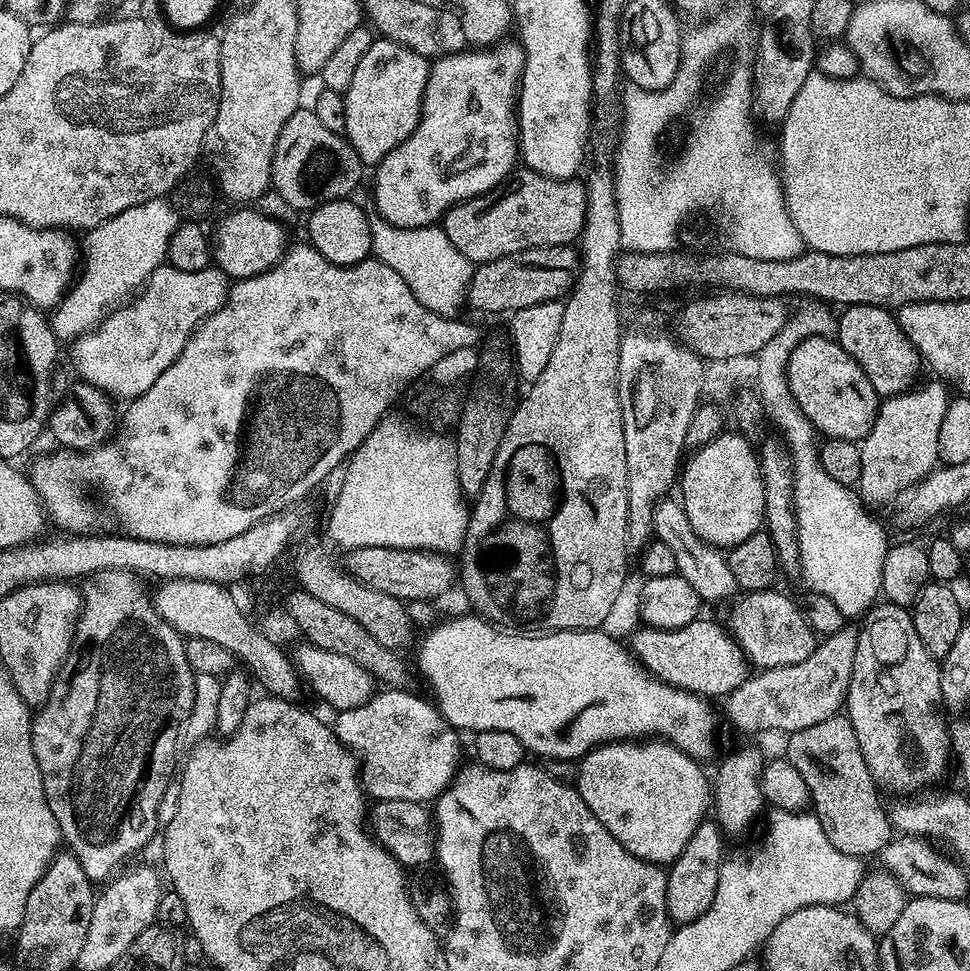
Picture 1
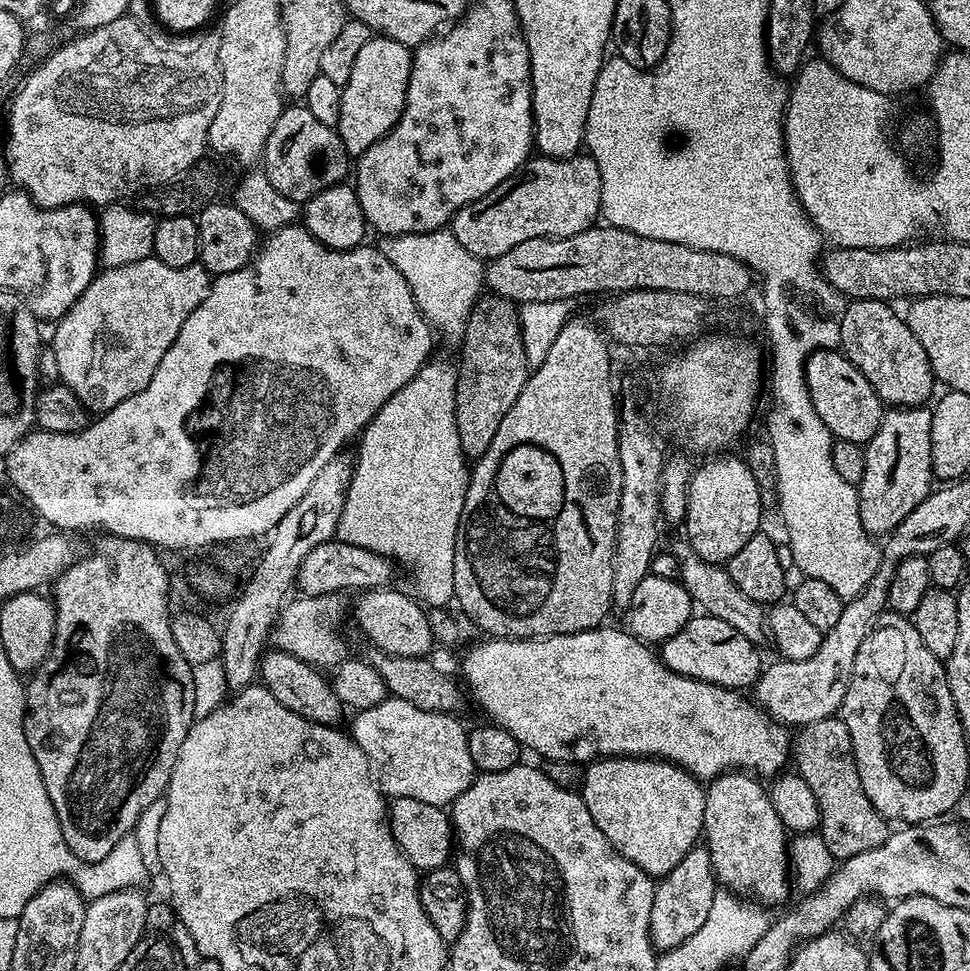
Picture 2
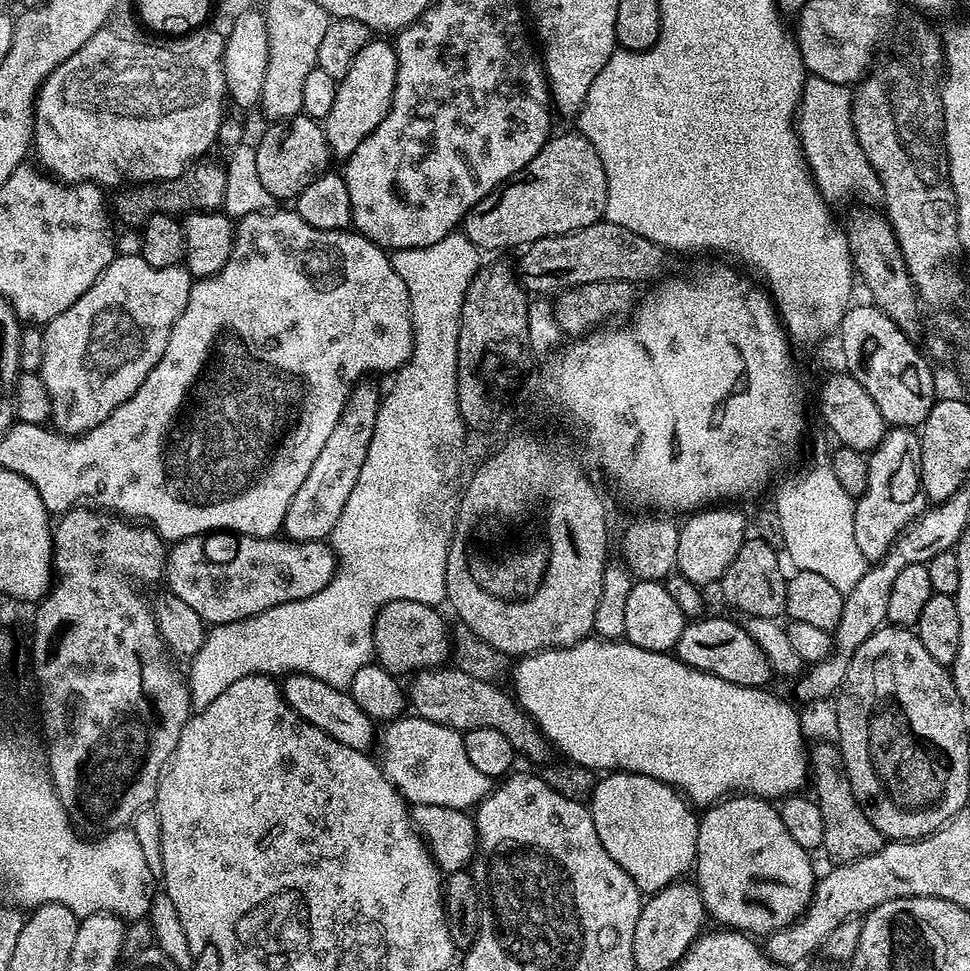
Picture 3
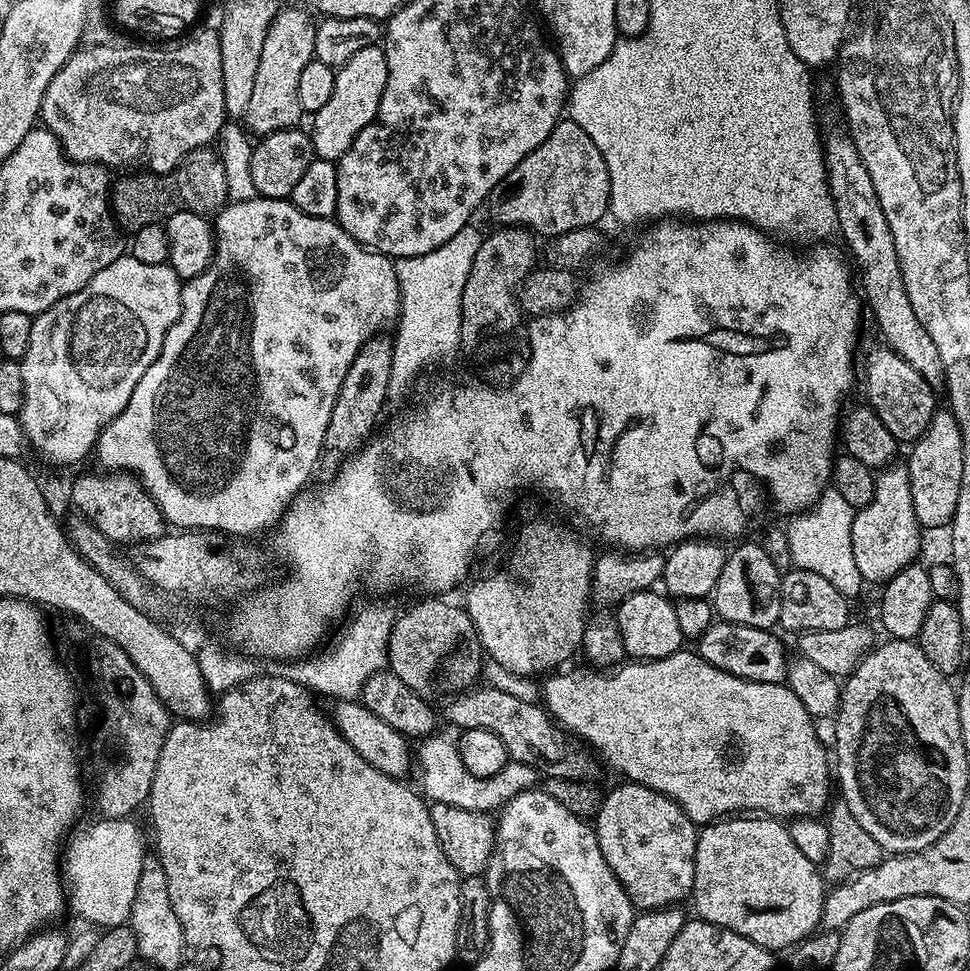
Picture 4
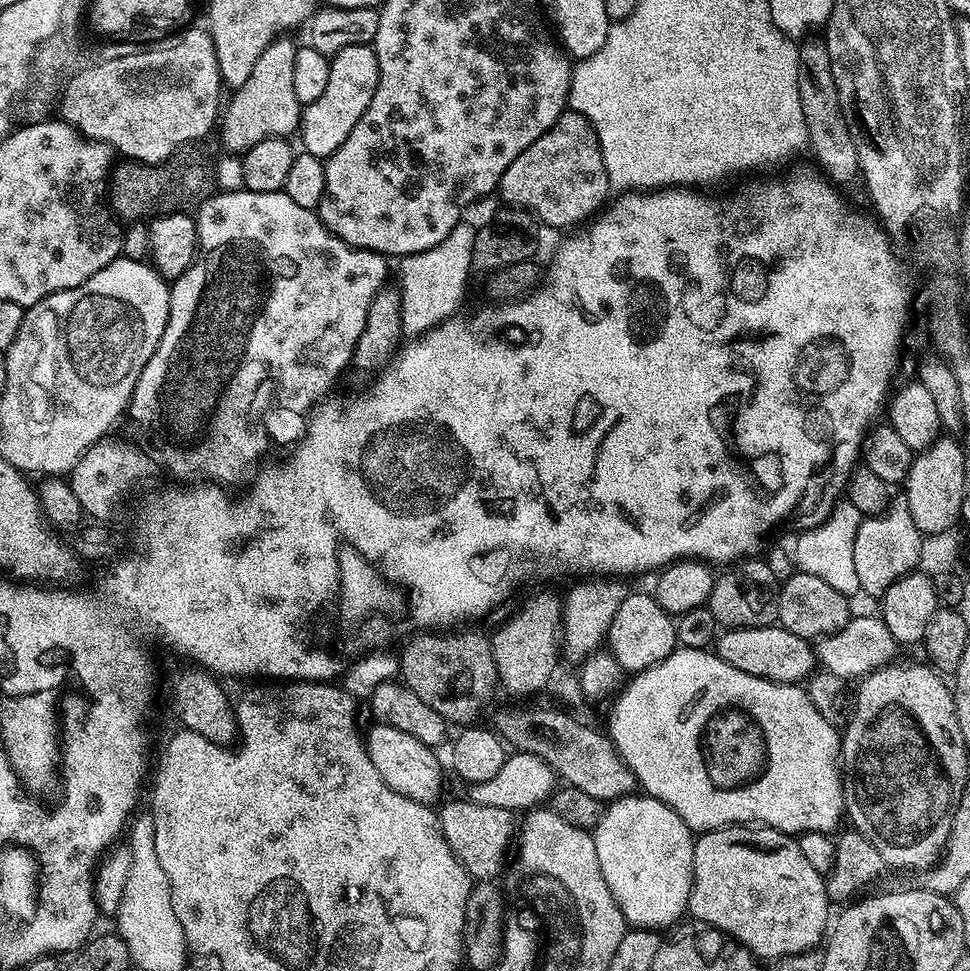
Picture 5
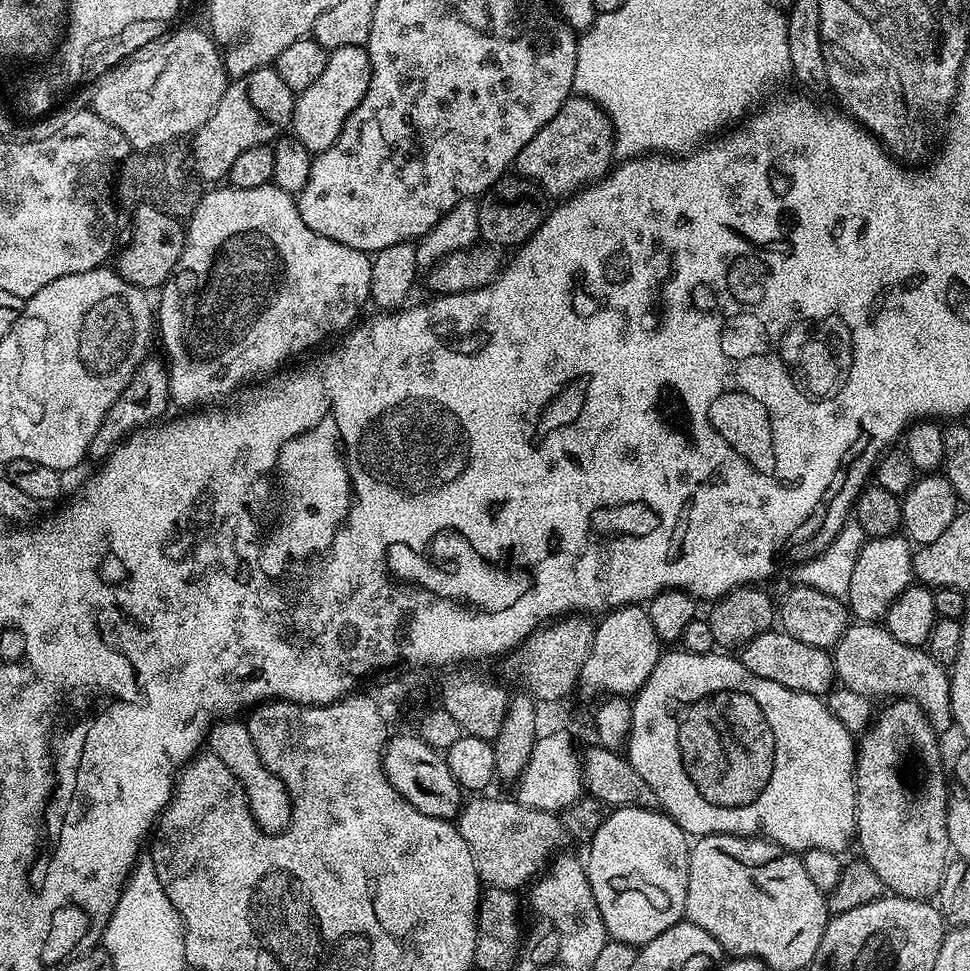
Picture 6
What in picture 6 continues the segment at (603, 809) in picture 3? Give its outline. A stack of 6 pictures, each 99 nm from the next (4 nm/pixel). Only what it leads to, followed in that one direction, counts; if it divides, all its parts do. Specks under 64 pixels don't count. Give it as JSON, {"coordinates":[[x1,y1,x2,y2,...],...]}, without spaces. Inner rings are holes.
{"coordinates":[[617,808,607,813,602,826,599,826,598,832,594,834,592,840,587,845,588,860,586,856,586,867,590,890,594,890,594,900,598,902,598,910,602,910,602,922,613,941,633,946,643,946,649,944,654,938,658,938,658,934,662,934,662,930,670,930,670,926,674,926,679,920,685,919,689,847,689,837,668,817,667,812,663,810,657,810,656,808]]}

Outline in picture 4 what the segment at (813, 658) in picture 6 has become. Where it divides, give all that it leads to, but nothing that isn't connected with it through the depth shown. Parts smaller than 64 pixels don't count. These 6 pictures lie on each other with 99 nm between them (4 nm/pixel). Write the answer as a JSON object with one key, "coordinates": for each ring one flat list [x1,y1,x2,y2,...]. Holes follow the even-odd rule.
{"coordinates":[[713,622,698,639,698,655,710,662,710,666,743,680,782,684,788,678,790,656,784,653,784,644,774,633,775,631,766,628]]}

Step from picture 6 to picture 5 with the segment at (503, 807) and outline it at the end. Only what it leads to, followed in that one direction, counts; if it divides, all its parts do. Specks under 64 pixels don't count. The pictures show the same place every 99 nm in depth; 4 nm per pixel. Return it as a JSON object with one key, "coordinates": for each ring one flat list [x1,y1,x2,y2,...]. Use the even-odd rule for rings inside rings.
{"coordinates":[[471,798,452,800,439,809,440,829,450,846,450,850,476,882,492,882,496,875,506,868,504,855,508,847,514,844,514,828,512,832,513,810,502,810,498,806,478,804],[445,807,445,808,444,808],[444,808,444,809,443,809]]}

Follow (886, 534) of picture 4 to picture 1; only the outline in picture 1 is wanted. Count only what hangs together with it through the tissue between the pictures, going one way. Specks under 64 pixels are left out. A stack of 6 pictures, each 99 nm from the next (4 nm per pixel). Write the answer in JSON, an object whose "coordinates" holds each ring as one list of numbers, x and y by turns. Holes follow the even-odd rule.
{"coordinates":[[931,379,925,384,917,383,911,390,901,392,899,396,889,396,879,405,874,426,860,444,862,474,858,492,865,501,870,500,874,504,882,500,890,502,902,490,906,490,911,484,917,484,923,476,929,476,933,468,937,467,940,460,938,430,942,430,942,418,946,418,950,393,949,385,943,379]]}

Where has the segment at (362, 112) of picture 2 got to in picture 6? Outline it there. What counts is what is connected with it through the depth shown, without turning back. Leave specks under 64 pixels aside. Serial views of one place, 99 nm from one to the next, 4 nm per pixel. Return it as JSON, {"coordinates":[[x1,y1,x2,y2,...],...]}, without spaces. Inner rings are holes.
{"coordinates":[[342,46,331,49,321,77,296,96,290,125,291,135,296,135,293,136,295,143,306,146,306,150,313,154,334,146,346,118,350,118,362,98,366,98,371,73,367,47]]}

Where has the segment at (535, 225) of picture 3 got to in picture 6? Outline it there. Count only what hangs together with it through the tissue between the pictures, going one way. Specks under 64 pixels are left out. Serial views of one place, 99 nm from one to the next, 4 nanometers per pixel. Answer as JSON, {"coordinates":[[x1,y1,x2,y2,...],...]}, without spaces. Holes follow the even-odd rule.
{"coordinates":[[573,94,560,107,558,114,554,114,554,118,550,118,550,122,546,122,546,126,542,126,542,130,538,130,538,134,534,134,534,138,526,142,526,146,522,146,514,161,514,168,524,179,538,185,545,197,567,198,607,176,614,164,615,151,616,139,612,137,612,123,608,113,601,110,590,98]]}

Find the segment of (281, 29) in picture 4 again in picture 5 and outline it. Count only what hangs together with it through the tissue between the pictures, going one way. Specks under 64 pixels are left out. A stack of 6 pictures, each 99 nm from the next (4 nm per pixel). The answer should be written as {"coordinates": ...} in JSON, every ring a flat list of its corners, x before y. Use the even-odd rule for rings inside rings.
{"coordinates":[[277,38,266,50,262,50,262,58,250,70,250,78,242,82,242,86,231,93,232,101,225,103,222,115,218,120,218,133,220,140,225,144,227,151,232,154,243,154,249,152,258,142,266,138,288,138,299,129,302,115,302,105,298,102,298,94,294,94,294,54,297,45,291,44,288,38]]}

